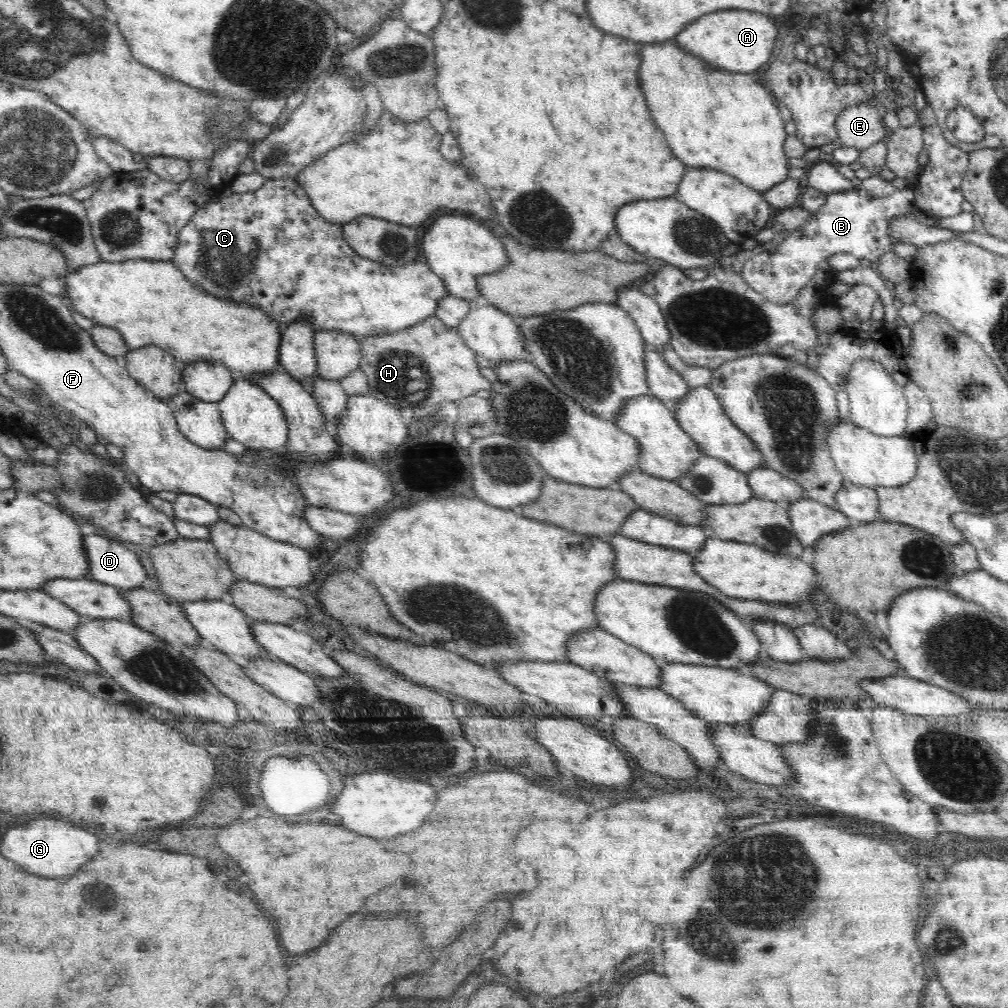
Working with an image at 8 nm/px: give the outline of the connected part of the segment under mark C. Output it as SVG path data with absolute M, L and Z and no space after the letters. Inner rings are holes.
M279 178L267 179L258 190L252 192L232 193L229 197L219 198L218 201L208 203L192 216L190 222L180 230L178 234L178 242L175 246L175 253L171 261L186 275L190 281L214 294L214 296L228 298L237 303L248 303L254 309L260 307L262 311L266 311L274 320L282 324L282 329L292 320L300 317L308 317L312 321L312 325L317 331L338 330L345 333L353 334L357 337L376 336L382 333L392 333L410 326L418 324L435 316L436 306L444 296L448 296L449 292L444 284L429 264L423 264L420 261L408 262L404 266L384 266L382 263L361 257L344 241L342 237L343 224L328 222L322 218L320 214L313 208L308 193L300 186L296 179Z

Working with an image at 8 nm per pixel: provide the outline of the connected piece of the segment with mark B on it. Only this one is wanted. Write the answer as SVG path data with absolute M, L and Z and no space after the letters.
M860 188L828 193L826 204L814 213L808 221L804 222L800 228L794 230L790 236L785 238L777 248L765 250L761 247L756 255L749 261L744 262L742 264L742 278L764 299L775 303L787 303L792 302L800 294L800 289L813 279L812 276L816 274L820 261L826 261L833 254L850 253L856 258L867 258L875 263L883 254L892 250L893 244L889 235L891 233L891 222L900 218L900 216L904 216L904 214L912 213L916 209L914 197L912 188L896 189L892 195L883 197L874 197Z

